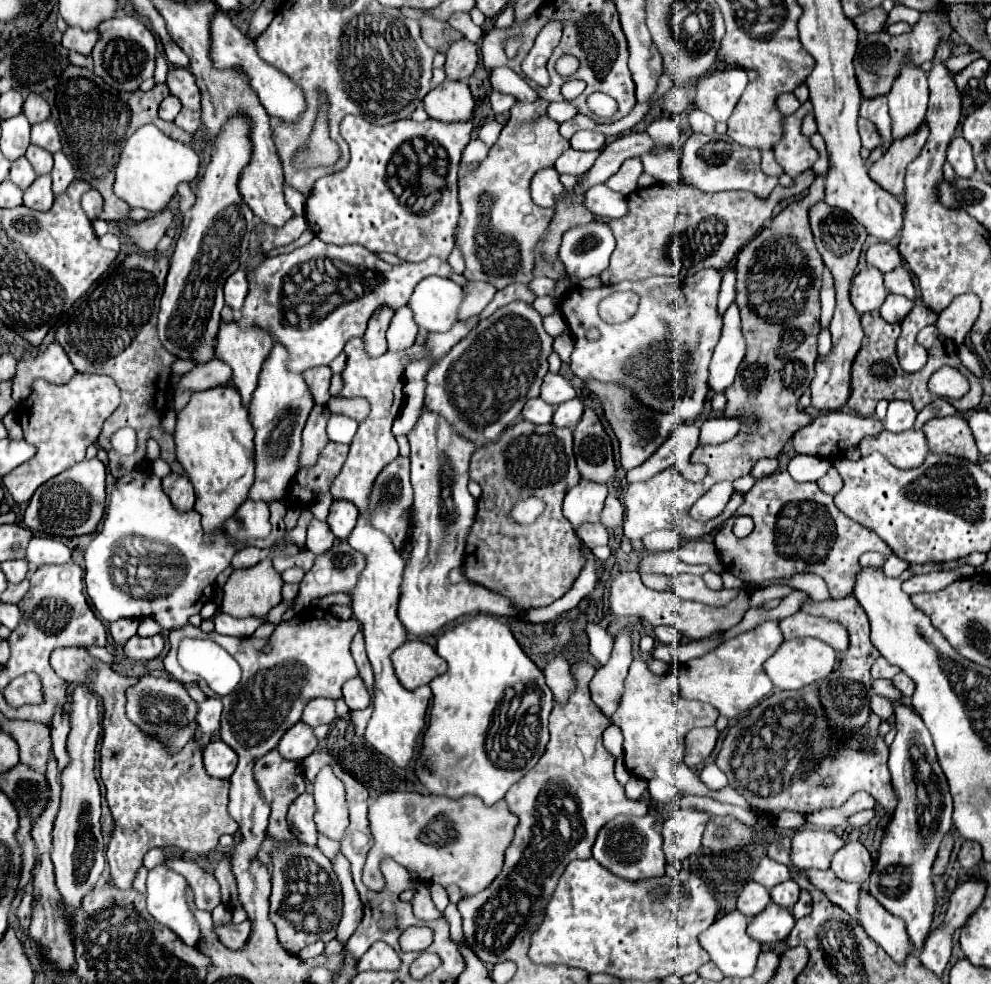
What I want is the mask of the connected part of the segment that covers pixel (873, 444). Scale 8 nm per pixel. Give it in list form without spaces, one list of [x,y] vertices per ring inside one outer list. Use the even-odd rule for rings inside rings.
[[[916,429],[902,433],[882,431],[876,439],[866,437],[866,441],[862,441],[860,445],[860,451],[864,457],[878,451],[898,469],[914,469],[924,463],[928,455],[928,445],[924,433]]]

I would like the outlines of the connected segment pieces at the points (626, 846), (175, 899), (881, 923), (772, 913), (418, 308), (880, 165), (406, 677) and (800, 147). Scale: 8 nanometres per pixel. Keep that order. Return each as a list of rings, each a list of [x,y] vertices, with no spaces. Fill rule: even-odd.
[[[618,817],[600,829],[592,847],[594,859],[612,875],[626,881],[642,881],[662,877],[666,873],[666,857],[662,853],[662,835],[656,831],[656,817]]]
[[[158,865],[150,871],[146,885],[150,915],[172,929],[186,945],[196,945],[200,929],[186,903],[186,879],[166,865]]]
[[[860,891],[860,913],[862,913],[862,927],[864,931],[896,961],[904,963],[906,957],[914,951],[910,935],[906,931],[906,923],[874,901],[870,893]]]
[[[768,903],[766,909],[750,921],[748,933],[752,939],[760,941],[762,945],[778,943],[790,935],[794,923],[796,919],[788,909],[778,907],[776,903]]]
[[[424,277],[408,299],[414,321],[422,331],[448,331],[458,321],[462,287],[446,277]]]
[[[926,125],[918,129],[914,137],[904,137],[902,141],[894,141],[888,149],[888,153],[882,155],[876,163],[870,165],[868,173],[870,177],[888,193],[892,195],[902,195],[904,193],[904,171],[910,161],[918,157],[926,143]]]
[[[406,641],[392,653],[392,663],[398,681],[406,689],[426,685],[446,671],[446,661],[422,641]]]
[[[808,100],[800,109],[782,119],[782,137],[774,143],[774,157],[782,165],[782,169],[796,177],[808,171],[814,161],[819,158],[819,152],[810,145],[810,141],[800,133],[800,125],[806,113],[812,112],[812,104]]]

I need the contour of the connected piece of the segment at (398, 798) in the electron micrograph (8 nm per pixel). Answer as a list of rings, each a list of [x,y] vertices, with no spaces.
[[[388,791],[378,795],[378,799],[370,805],[368,811],[370,829],[374,835],[374,847],[368,851],[368,859],[362,871],[362,883],[372,891],[384,889],[384,875],[380,873],[380,861],[384,857],[392,857],[400,865],[404,865],[418,881],[432,881],[444,887],[458,885],[464,895],[476,895],[484,891],[502,871],[504,851],[512,843],[514,827],[518,825],[518,817],[508,811],[504,801],[488,807],[478,797],[462,797],[450,799],[440,795],[420,795],[410,791]]]

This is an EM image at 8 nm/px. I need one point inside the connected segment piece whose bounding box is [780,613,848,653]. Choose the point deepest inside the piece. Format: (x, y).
(800, 624)

